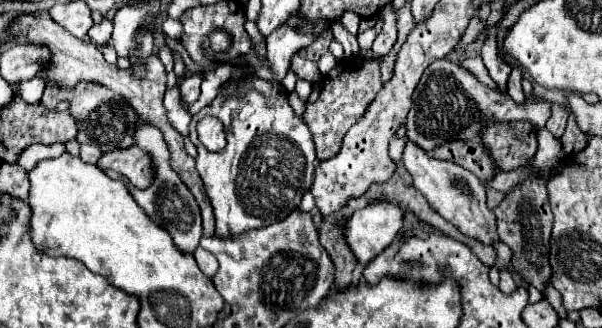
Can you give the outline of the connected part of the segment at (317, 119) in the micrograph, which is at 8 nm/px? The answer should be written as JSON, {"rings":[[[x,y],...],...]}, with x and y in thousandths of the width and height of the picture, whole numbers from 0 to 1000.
{"rings":[[[598,168],[568,180],[538,241],[535,241],[535,271],[532,296],[518,314],[508,314],[508,345],[505,345],[505,375],[518,399],[518,424],[525,442],[525,479],[532,491],[551,485],[565,448],[568,448],[568,418],[575,399],[605,351],[605,326],[618,314],[618,296],[628,284],[628,229],[618,253],[618,223],[628,223],[628,192],[611,186]]]}

